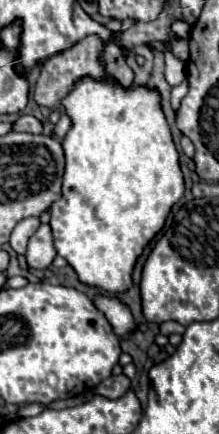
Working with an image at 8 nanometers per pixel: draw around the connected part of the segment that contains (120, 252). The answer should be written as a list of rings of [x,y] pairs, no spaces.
[[[80,77],[80,81],[76,81],[76,85],[72,87],[72,91],[64,97],[62,107],[66,111],[66,115],[72,121],[70,131],[66,133],[66,137],[62,139],[62,149],[66,155],[66,171],[62,177],[62,199],[58,199],[56,203],[52,203],[50,207],[50,227],[54,233],[54,245],[58,255],[62,255],[78,273],[80,281],[86,285],[98,285],[110,293],[120,293],[126,291],[132,285],[132,269],[134,263],[138,259],[138,255],[144,251],[144,247],[154,239],[154,235],[162,229],[172,205],[184,195],[184,177],[182,177],[182,169],[180,169],[180,161],[178,161],[178,151],[174,147],[172,141],[172,133],[168,127],[168,121],[164,117],[162,111],[162,97],[156,89],[150,87],[122,87],[118,81],[112,81],[108,77],[102,79],[94,79],[94,77]]]

